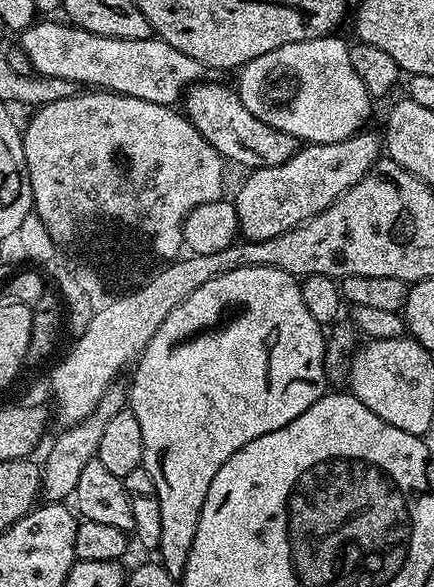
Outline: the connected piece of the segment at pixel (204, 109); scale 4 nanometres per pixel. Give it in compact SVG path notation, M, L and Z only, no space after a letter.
M200 81L187 88L185 92L185 114L191 124L198 129L201 137L217 149L217 153L223 156L224 160L240 163L246 169L257 167L272 167L281 165L281 161L289 161L297 150L297 140L289 133L273 129L265 125L239 100L238 90L234 86L221 87L217 83L206 83Z

